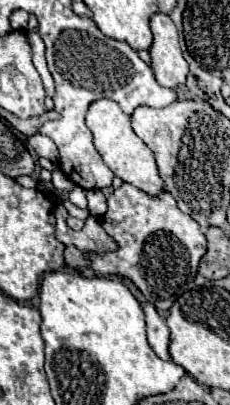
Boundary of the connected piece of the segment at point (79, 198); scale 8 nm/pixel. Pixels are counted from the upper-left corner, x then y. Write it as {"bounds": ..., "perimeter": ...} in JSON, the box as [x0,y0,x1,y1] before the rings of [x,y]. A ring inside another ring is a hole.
{"bounds":[68,187,86,209],"perimeter":[[[74,187],[70,193],[68,193],[68,201],[74,203],[76,207],[80,209],[86,209],[86,191],[82,187]]]}

